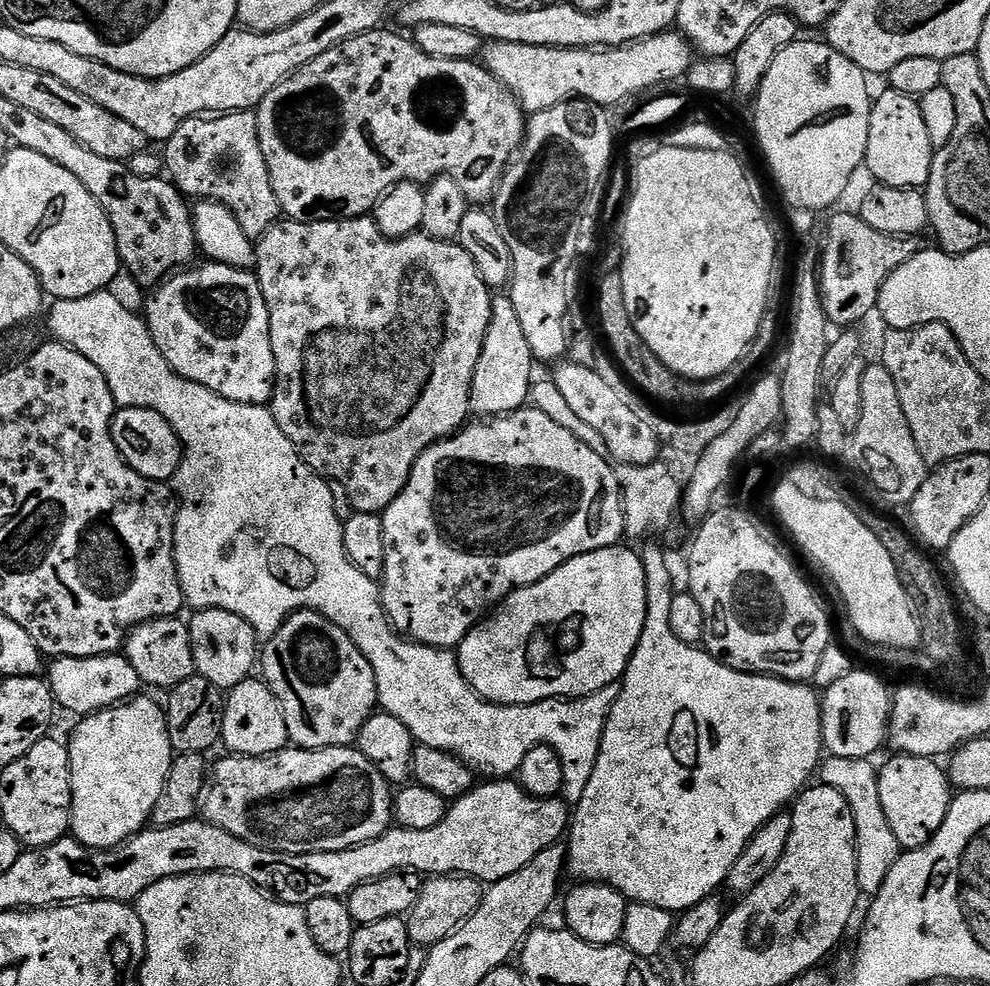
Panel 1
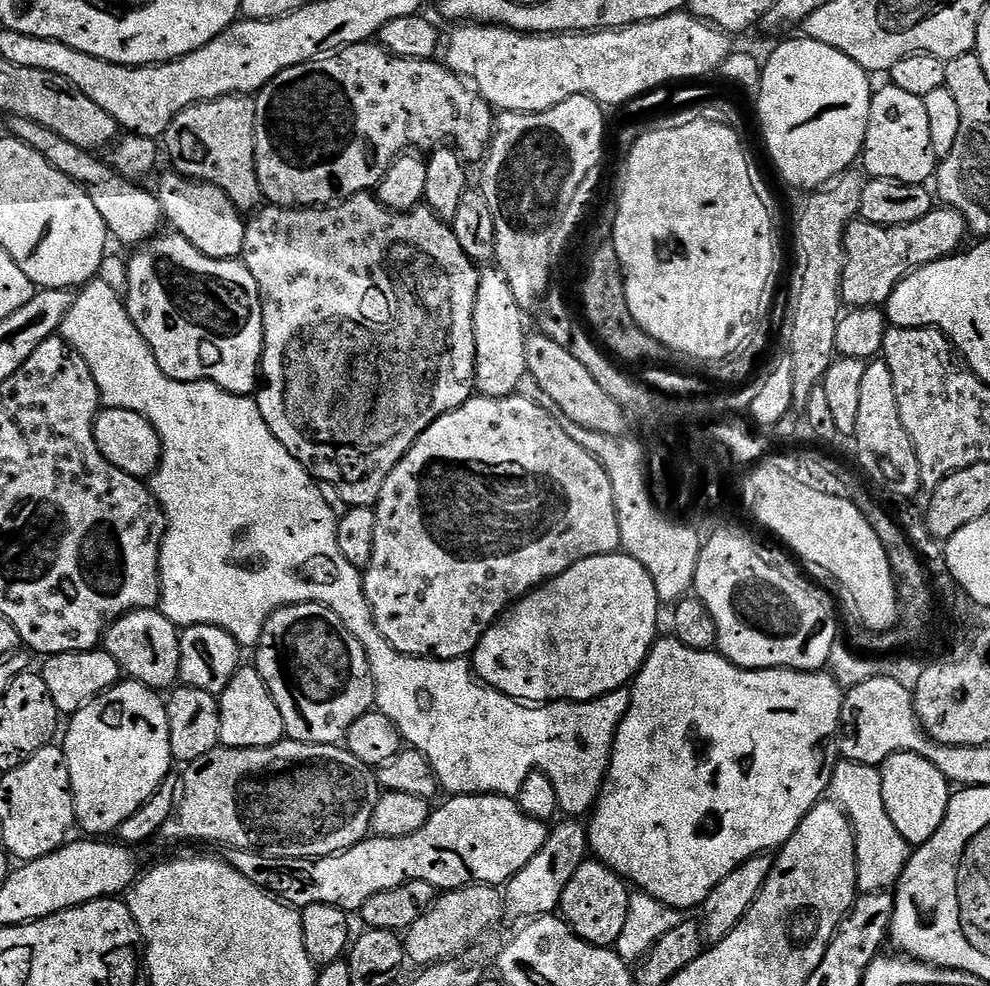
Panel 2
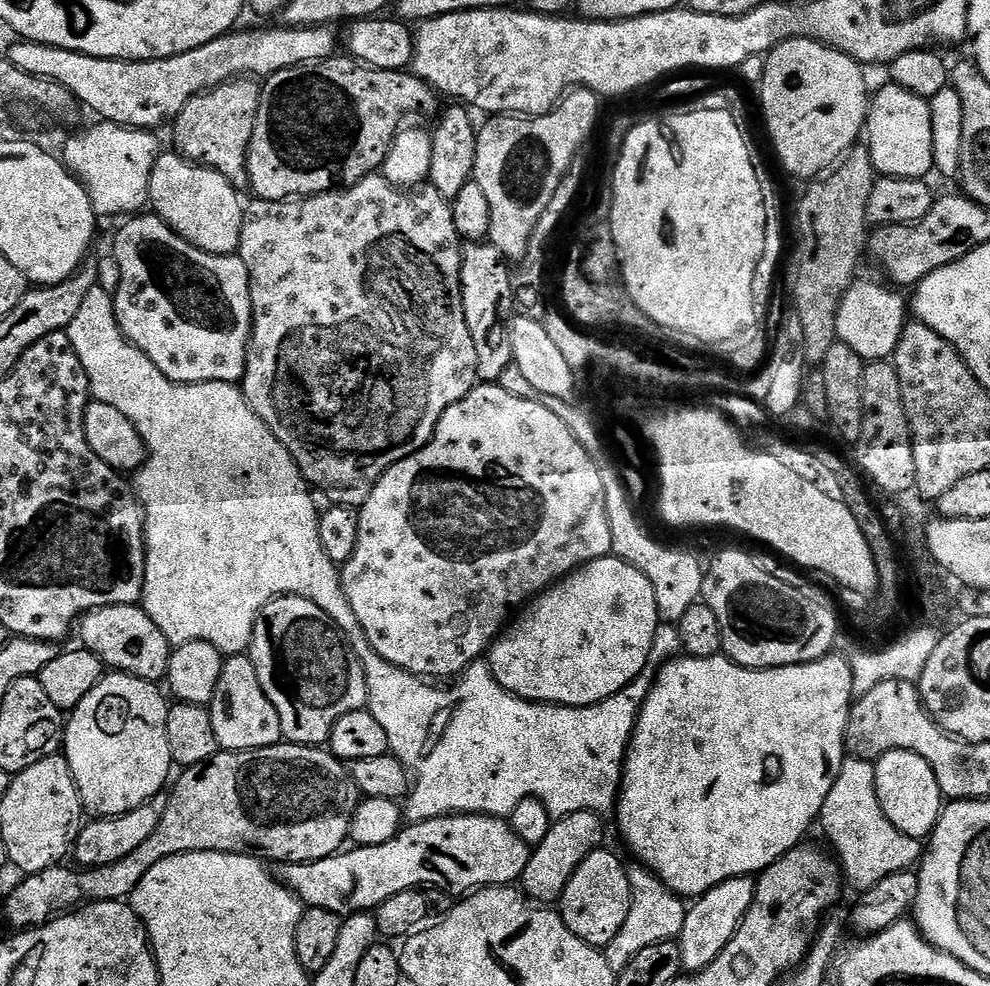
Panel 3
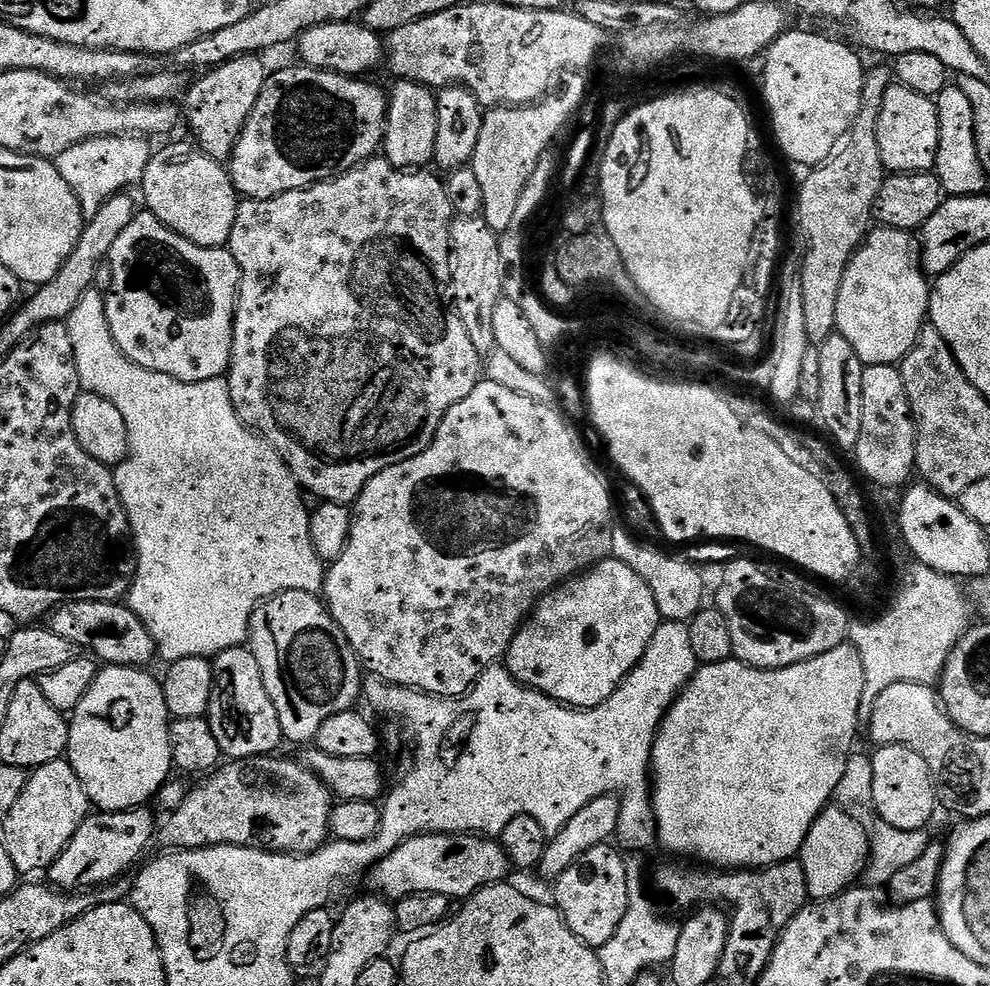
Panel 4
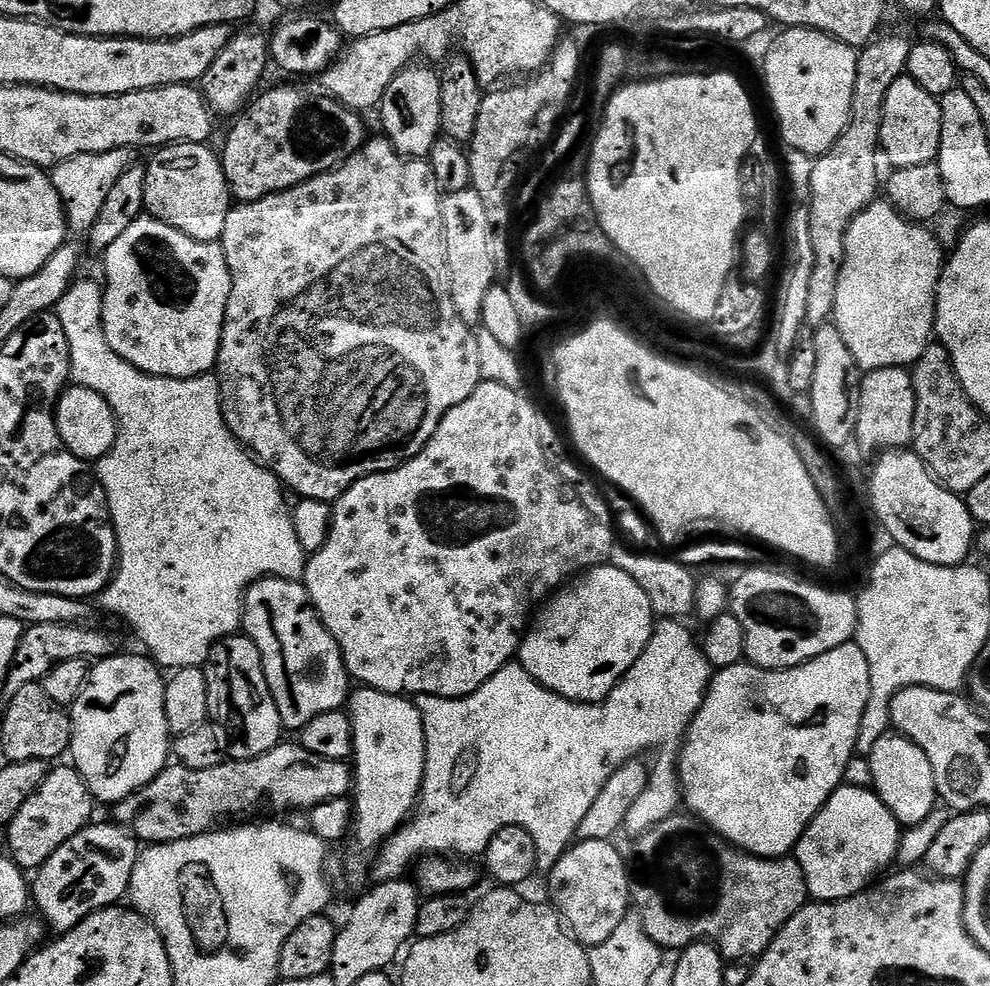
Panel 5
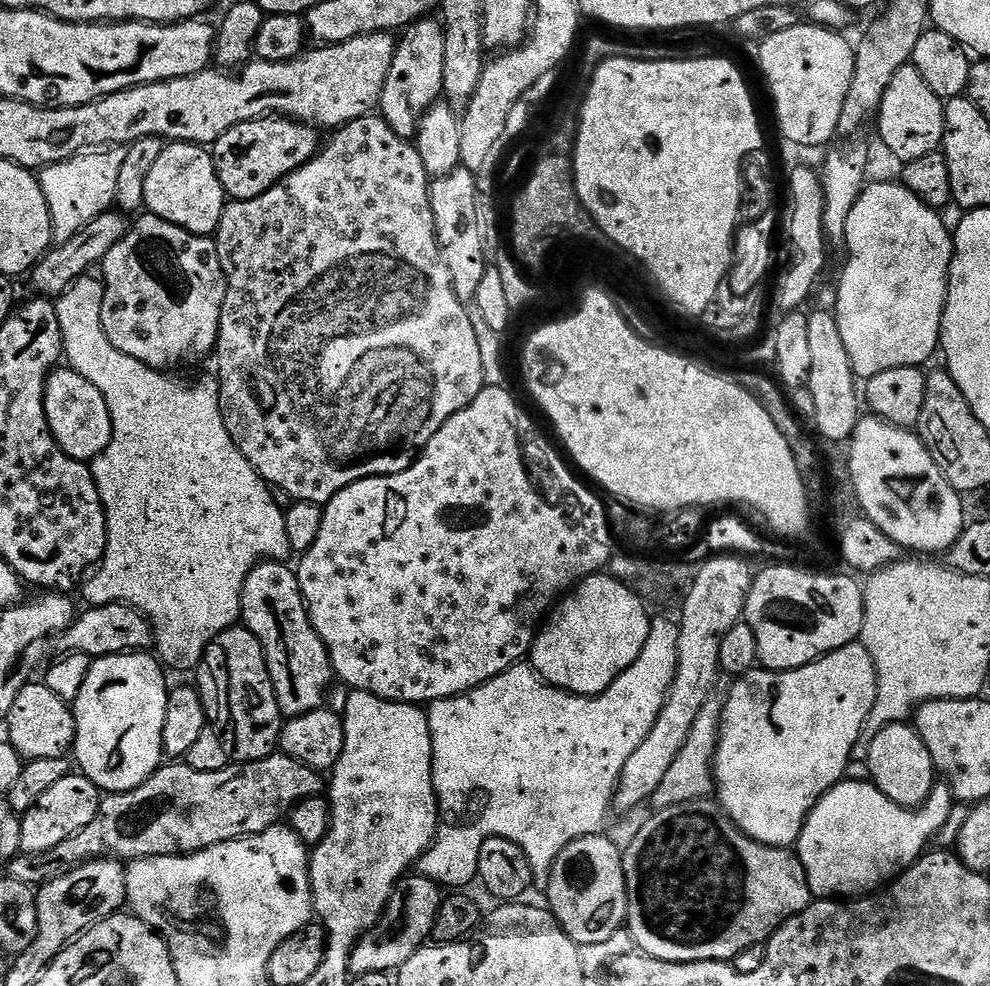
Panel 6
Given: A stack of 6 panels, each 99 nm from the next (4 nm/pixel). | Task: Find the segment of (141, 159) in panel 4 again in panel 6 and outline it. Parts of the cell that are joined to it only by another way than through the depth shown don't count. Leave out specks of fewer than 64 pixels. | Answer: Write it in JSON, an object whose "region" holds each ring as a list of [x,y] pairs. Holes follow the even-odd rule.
{"region":[[[109,146],[103,150],[88,150],[69,160],[50,164],[39,173],[42,194],[46,194],[46,206],[50,210],[52,239],[56,244],[70,242],[70,238],[74,238],[82,226],[94,222],[94,218],[115,205],[123,157],[123,147]]]}

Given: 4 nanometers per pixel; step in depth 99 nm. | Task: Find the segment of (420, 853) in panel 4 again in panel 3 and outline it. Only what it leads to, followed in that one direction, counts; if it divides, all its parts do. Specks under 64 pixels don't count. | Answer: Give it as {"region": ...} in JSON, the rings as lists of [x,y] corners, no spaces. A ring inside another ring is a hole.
{"region":[[[457,814],[454,816],[439,816],[433,820],[423,820],[420,824],[409,823],[393,840],[390,842],[382,842],[382,846],[366,846],[365,848],[352,846],[335,856],[327,856],[326,858],[315,860],[309,864],[279,865],[278,876],[287,887],[291,888],[292,891],[300,897],[301,901],[303,901],[307,907],[330,910],[334,914],[338,914],[341,918],[347,918],[357,914],[367,913],[369,910],[375,910],[380,907],[382,902],[386,902],[386,898],[394,898],[394,894],[402,894],[402,890],[410,890],[411,888],[439,890],[445,894],[457,894],[456,892],[460,892],[459,894],[471,894],[481,888],[512,886],[523,877],[526,866],[528,865],[528,860],[531,857],[532,848],[526,842],[522,842],[522,838],[518,838],[518,834],[514,834],[512,825],[507,819],[498,816],[466,816]]]}

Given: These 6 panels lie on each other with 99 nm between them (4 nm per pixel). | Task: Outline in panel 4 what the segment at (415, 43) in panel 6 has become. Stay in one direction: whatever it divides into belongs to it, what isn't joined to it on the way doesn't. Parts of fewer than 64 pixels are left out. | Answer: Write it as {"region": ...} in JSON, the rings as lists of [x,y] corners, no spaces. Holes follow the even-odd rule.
{"region":[[[400,80],[397,88],[390,92],[388,101],[388,121],[384,131],[382,145],[383,159],[389,160],[394,167],[401,170],[420,170],[431,165],[434,160],[434,142],[438,138],[438,106],[436,92],[425,84],[416,84],[413,80]]]}

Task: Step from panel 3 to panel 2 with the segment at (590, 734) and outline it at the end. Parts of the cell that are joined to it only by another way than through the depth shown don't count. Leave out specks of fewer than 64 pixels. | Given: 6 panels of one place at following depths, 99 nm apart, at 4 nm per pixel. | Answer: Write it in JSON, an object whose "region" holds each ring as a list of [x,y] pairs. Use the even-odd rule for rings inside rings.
{"region":[[[97,278],[91,280],[90,283],[85,284],[83,288],[79,289],[75,293],[70,310],[66,314],[66,318],[60,324],[59,335],[67,344],[75,350],[75,352],[84,359],[86,366],[90,366],[90,374],[94,374],[94,382],[98,386],[100,391],[100,399],[103,401],[107,407],[110,408],[121,408],[122,410],[130,410],[134,414],[142,414],[142,418],[146,418],[154,426],[154,430],[160,436],[160,464],[156,468],[155,472],[152,473],[150,477],[150,487],[153,494],[156,496],[156,501],[160,504],[160,509],[164,511],[166,517],[166,531],[164,533],[164,541],[160,547],[160,602],[158,605],[159,611],[163,612],[166,618],[170,618],[170,622],[176,624],[177,629],[183,630],[189,628],[190,626],[198,626],[199,624],[205,624],[206,626],[218,626],[222,630],[226,630],[231,634],[231,636],[236,639],[236,643],[240,645],[241,649],[252,650],[255,649],[256,645],[260,643],[260,635],[264,629],[264,623],[269,620],[276,613],[279,608],[284,608],[288,604],[321,604],[326,606],[330,610],[334,610],[334,614],[338,614],[338,618],[346,626],[346,630],[350,630],[350,634],[354,634],[354,638],[358,638],[358,642],[362,642],[362,650],[366,650],[366,658],[370,662],[370,670],[372,671],[372,676],[376,680],[376,703],[375,707],[382,714],[386,714],[386,718],[390,718],[390,722],[394,722],[394,726],[398,731],[400,731],[401,741],[409,748],[417,748],[423,756],[428,759],[430,766],[432,767],[433,774],[436,775],[436,783],[441,789],[445,788],[445,793],[454,796],[482,796],[485,794],[491,794],[493,796],[511,796],[515,797],[520,793],[520,787],[522,782],[526,782],[526,778],[531,774],[531,772],[544,772],[546,778],[550,778],[550,782],[554,782],[554,790],[558,794],[558,802],[560,803],[560,812],[563,813],[565,817],[568,818],[584,818],[591,813],[592,809],[596,807],[596,799],[600,796],[600,788],[604,784],[604,779],[608,776],[608,763],[612,757],[612,743],[616,737],[616,731],[618,726],[622,722],[622,718],[628,713],[628,707],[632,701],[632,693],[627,687],[619,688],[613,692],[607,692],[604,696],[598,697],[596,700],[581,700],[579,702],[549,702],[547,704],[541,704],[539,706],[533,706],[528,702],[521,702],[510,698],[506,694],[502,694],[498,690],[488,687],[487,684],[483,682],[477,682],[474,679],[474,669],[467,659],[462,660],[429,660],[426,656],[407,656],[402,654],[398,650],[394,650],[394,646],[390,646],[390,642],[386,642],[386,638],[382,638],[382,634],[378,630],[378,626],[374,622],[372,617],[372,611],[370,610],[370,602],[366,598],[364,593],[364,578],[361,569],[350,566],[350,562],[346,562],[346,558],[342,558],[342,550],[338,550],[338,538],[336,537],[336,521],[338,517],[334,514],[334,510],[330,510],[330,506],[326,506],[326,498],[322,498],[322,490],[320,489],[319,483],[312,479],[312,476],[308,471],[304,469],[303,466],[298,463],[296,459],[290,454],[290,450],[286,450],[286,446],[282,446],[282,442],[278,442],[278,438],[274,438],[274,434],[270,430],[270,426],[266,426],[266,422],[262,418],[260,413],[260,407],[256,405],[255,399],[252,396],[236,396],[232,392],[224,392],[218,387],[217,384],[212,384],[209,380],[199,380],[198,382],[182,382],[181,380],[172,380],[168,377],[164,371],[158,366],[158,362],[154,358],[154,354],[150,350],[150,346],[146,342],[146,338],[142,338],[142,334],[138,334],[138,330],[134,326],[134,322],[130,318],[128,313],[128,307],[124,304],[121,293],[116,293],[110,285],[104,281],[104,278]]]}

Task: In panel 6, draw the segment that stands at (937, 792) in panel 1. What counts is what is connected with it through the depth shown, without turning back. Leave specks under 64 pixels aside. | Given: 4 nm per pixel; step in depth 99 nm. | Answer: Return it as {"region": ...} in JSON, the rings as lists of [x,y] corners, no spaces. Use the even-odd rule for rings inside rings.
{"region":[[[911,723],[888,724],[874,738],[868,751],[868,769],[872,775],[871,783],[880,789],[885,800],[901,804],[903,808],[919,808],[931,794],[938,780],[938,773],[931,760],[930,751]]]}

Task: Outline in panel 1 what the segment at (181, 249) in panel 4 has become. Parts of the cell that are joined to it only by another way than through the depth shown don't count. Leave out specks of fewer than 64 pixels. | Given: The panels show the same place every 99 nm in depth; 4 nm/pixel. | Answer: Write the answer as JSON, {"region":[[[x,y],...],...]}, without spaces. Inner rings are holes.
{"region":[[[204,262],[200,269],[192,266],[169,275],[153,292],[156,293],[149,298],[142,319],[148,326],[154,346],[158,346],[162,358],[176,375],[198,386],[206,386],[206,390],[230,402],[267,405],[271,401],[276,367],[270,346],[268,311],[262,290],[251,271]]]}

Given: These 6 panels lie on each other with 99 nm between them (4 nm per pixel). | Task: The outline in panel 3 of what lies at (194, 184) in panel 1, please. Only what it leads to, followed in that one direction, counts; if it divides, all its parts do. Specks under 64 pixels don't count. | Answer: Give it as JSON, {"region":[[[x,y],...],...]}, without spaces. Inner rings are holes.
{"region":[[[237,78],[195,96],[174,117],[172,140],[175,151],[189,164],[213,168],[238,190],[249,187],[248,147],[258,118],[261,85],[252,78]]]}

